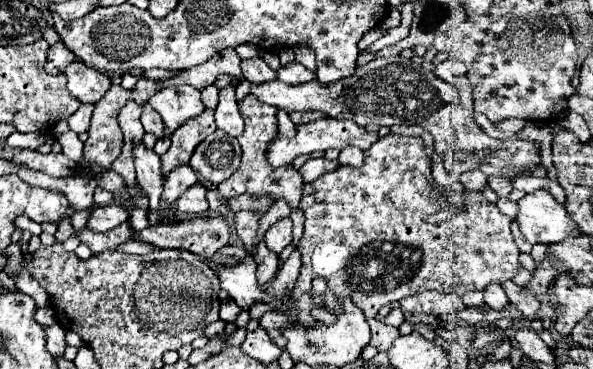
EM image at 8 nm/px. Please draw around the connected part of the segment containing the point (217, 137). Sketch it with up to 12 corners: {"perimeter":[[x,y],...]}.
{"perimeter":[[216,129],[196,147],[190,165],[218,185],[238,169],[236,137]]}

